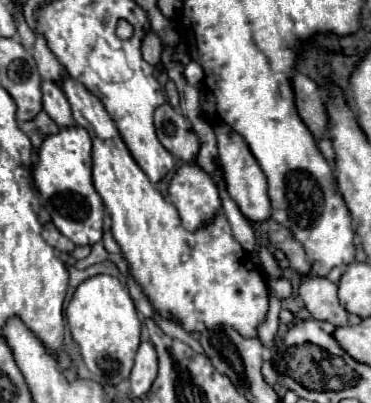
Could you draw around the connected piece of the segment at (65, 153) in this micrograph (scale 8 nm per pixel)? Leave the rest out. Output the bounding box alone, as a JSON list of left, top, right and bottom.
[31,127,103,245]

